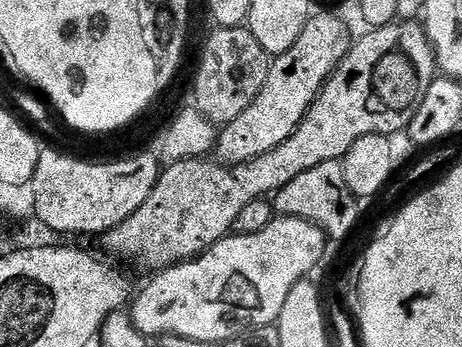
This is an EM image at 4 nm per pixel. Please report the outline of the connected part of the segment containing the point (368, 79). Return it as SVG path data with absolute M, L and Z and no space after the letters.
M393 22L384 28L365 31L360 41L353 43L348 57L338 67L324 85L323 92L310 105L304 121L298 130L282 146L270 150L270 154L254 158L245 164L233 164L231 167L208 158L179 160L168 164L161 171L160 181L154 186L150 198L126 218L116 228L103 233L102 241L116 256L124 260L136 260L140 268L149 268L155 274L185 260L194 260L205 250L212 248L219 240L232 232L234 218L249 202L271 197L280 191L286 182L294 182L298 174L331 160L343 161L344 156L358 142L358 138L367 136L395 137L395 132L403 133L410 126L414 114L420 105L420 97L430 90L438 78L436 56L432 52L432 43L424 33L423 27L416 22Z

